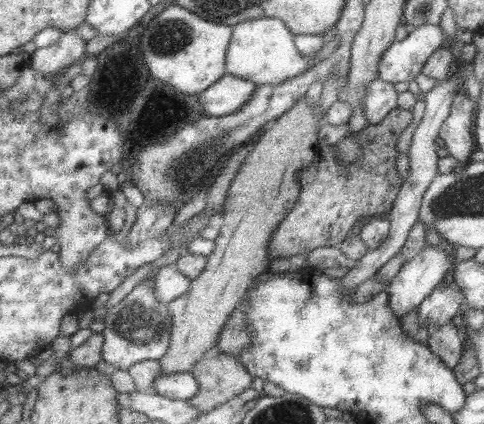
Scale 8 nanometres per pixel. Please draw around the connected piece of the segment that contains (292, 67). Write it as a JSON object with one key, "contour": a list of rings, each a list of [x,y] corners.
{"contour":[[[256,18],[240,22],[234,26],[234,33],[228,50],[227,73],[248,79],[259,85],[277,85],[297,78],[311,69],[311,64],[318,64],[331,58],[340,47],[342,38],[337,34],[333,40],[326,42],[318,58],[311,63],[296,45],[296,34],[282,18]]]}

